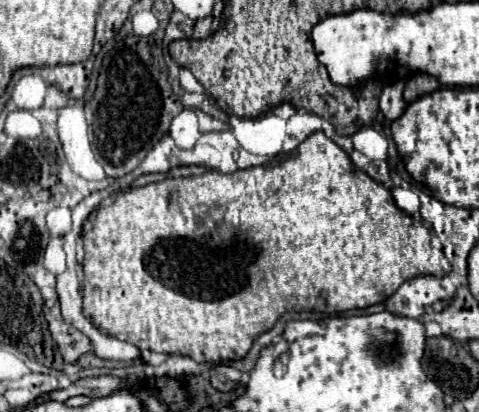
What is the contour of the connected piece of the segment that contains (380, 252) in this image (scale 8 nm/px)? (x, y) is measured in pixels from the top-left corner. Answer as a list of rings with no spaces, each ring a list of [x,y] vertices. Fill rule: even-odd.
[[[314,133],[314,135],[310,135],[304,143],[300,143],[300,145],[296,147],[296,153],[284,153],[284,155],[272,159],[272,161],[266,163],[266,165],[242,169],[242,171],[236,171],[236,173],[230,173],[230,175],[224,175],[224,173],[218,173],[218,171],[206,171],[206,173],[202,173],[202,175],[198,175],[198,177],[180,177],[180,179],[168,177],[168,179],[164,179],[164,181],[160,181],[160,183],[152,183],[152,185],[146,185],[146,187],[142,187],[142,189],[122,191],[122,193],[118,193],[118,199],[116,199],[110,207],[104,207],[104,209],[98,211],[94,223],[96,223],[96,225],[92,227],[92,231],[86,233],[86,241],[84,241],[84,249],[86,249],[86,257],[84,257],[84,265],[82,265],[82,267],[84,267],[84,279],[82,279],[84,315],[86,315],[96,327],[102,327],[108,335],[112,335],[112,337],[116,337],[116,339],[122,339],[122,341],[128,341],[128,343],[136,345],[138,349],[150,349],[150,351],[168,353],[168,355],[178,353],[178,355],[192,357],[192,359],[198,361],[198,363],[208,363],[208,361],[210,361],[210,363],[218,363],[218,361],[222,361],[222,359],[228,359],[228,361],[230,361],[230,359],[242,359],[242,357],[246,357],[246,353],[248,353],[250,347],[252,347],[252,339],[258,337],[260,333],[266,333],[268,329],[272,329],[272,325],[274,325],[284,313],[288,313],[288,311],[312,311],[312,313],[336,315],[336,313],[344,313],[344,311],[350,311],[350,309],[364,309],[364,307],[370,307],[370,305],[376,305],[376,303],[382,303],[384,299],[388,299],[406,279],[414,279],[414,277],[420,277],[420,275],[444,277],[444,275],[448,275],[450,269],[452,269],[450,263],[448,263],[448,259],[444,257],[442,249],[434,249],[434,247],[432,247],[432,243],[430,243],[430,229],[426,229],[426,227],[422,225],[422,221],[418,221],[418,219],[414,219],[414,217],[402,213],[402,211],[394,205],[392,195],[390,195],[390,189],[386,189],[382,183],[376,183],[374,179],[370,179],[364,171],[356,169],[354,163],[350,161],[350,157],[348,157],[334,141],[330,141],[324,133]],[[210,207],[214,207],[214,211],[210,213],[210,217],[206,219],[206,223],[200,225],[198,219],[200,219]]]

